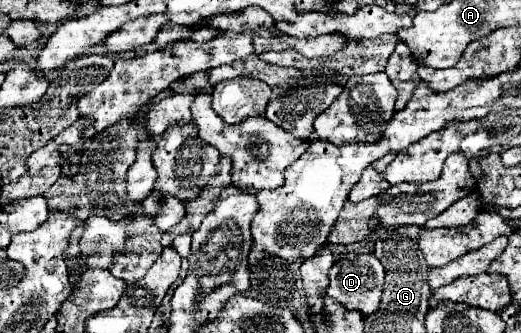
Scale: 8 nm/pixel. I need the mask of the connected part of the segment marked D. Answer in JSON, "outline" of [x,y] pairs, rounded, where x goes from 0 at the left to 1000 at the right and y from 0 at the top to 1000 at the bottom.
{"outline":[[[714,763],[702,769],[664,769],[656,781],[645,781],[633,805],[633,859],[626,883],[641,895],[645,907],[660,913],[664,925],[691,931],[699,949],[714,943],[729,919],[729,883],[737,865],[737,805],[729,781]]]}

